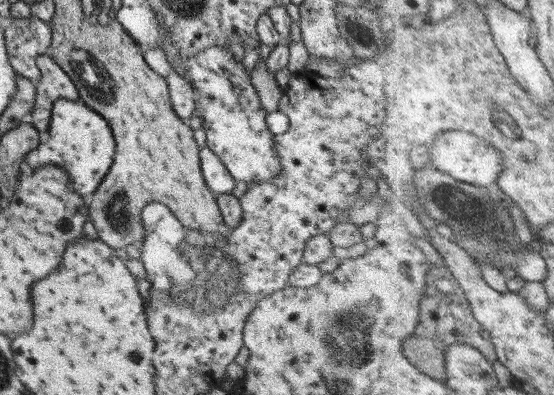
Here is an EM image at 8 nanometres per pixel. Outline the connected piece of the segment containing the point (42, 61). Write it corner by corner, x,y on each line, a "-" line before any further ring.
48,55
38,56
35,62
40,76
33,82
35,93
30,112
31,126
37,132
45,132
50,122
52,103
58,99
76,101
79,96
75,84

